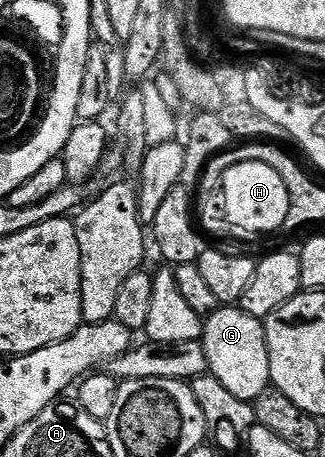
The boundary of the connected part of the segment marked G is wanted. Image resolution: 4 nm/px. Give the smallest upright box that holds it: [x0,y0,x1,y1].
[199,305,271,399]

